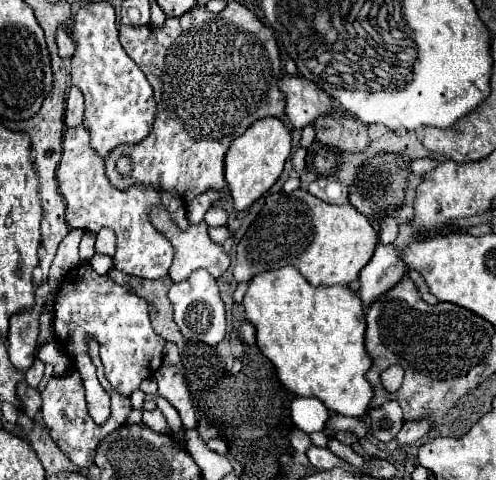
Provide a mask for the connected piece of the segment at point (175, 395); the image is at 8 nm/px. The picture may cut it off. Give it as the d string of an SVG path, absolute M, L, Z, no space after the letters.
M163 363L163 367L155 371L155 379L159 383L159 395L165 397L179 411L183 419L183 427L193 429L193 425L197 423L195 409L191 403L191 395L189 395L189 387L183 371L177 365Z

